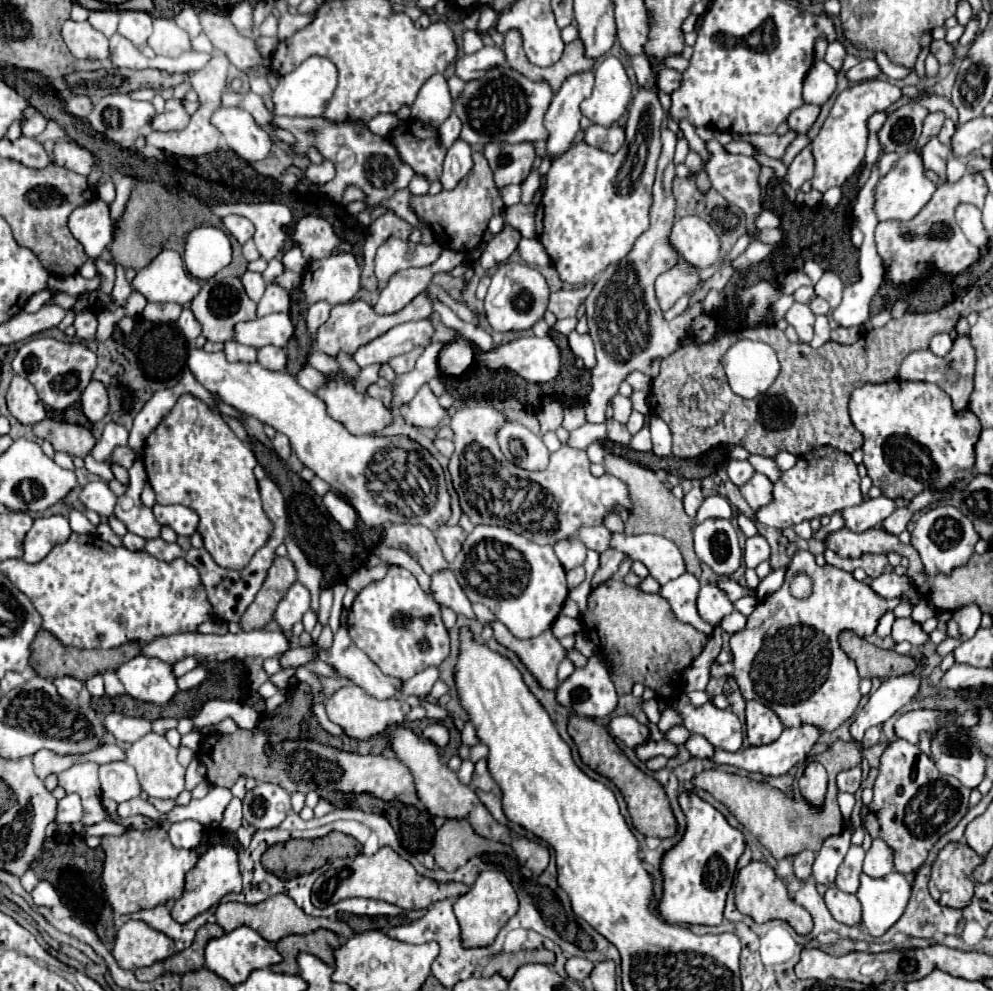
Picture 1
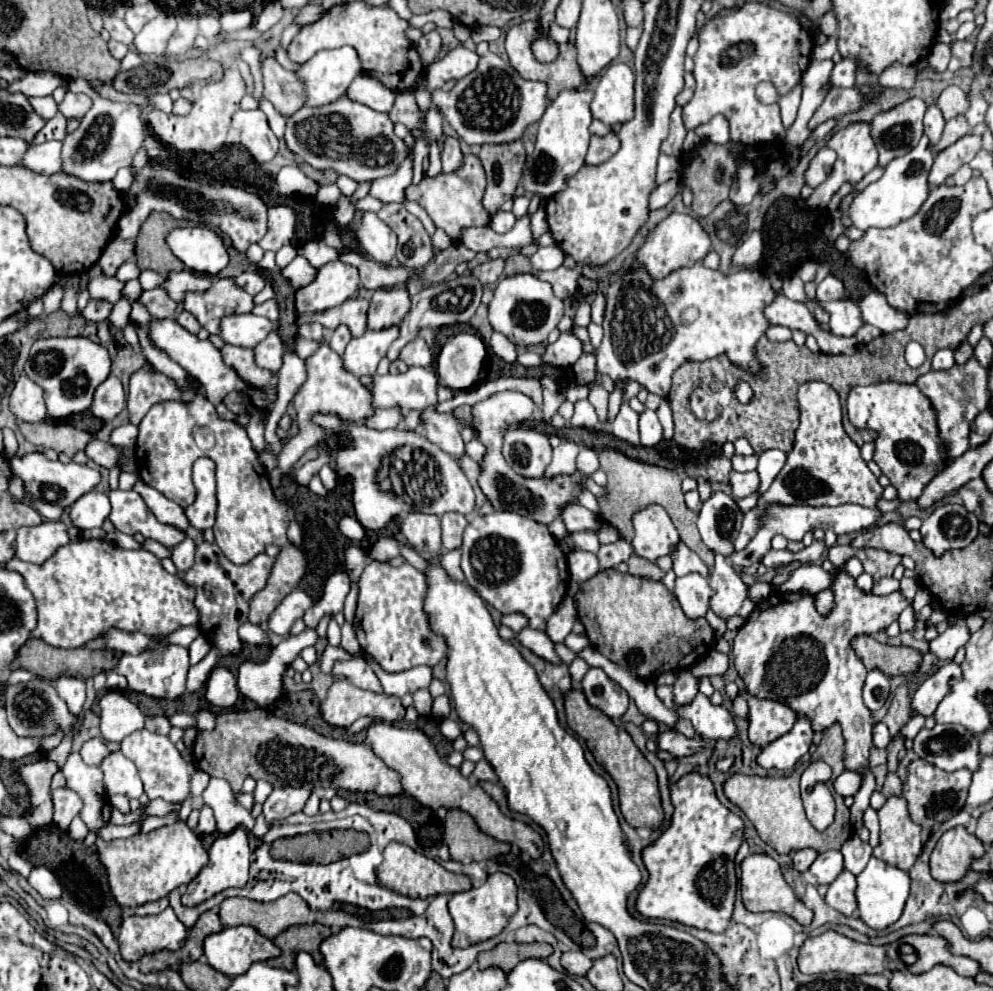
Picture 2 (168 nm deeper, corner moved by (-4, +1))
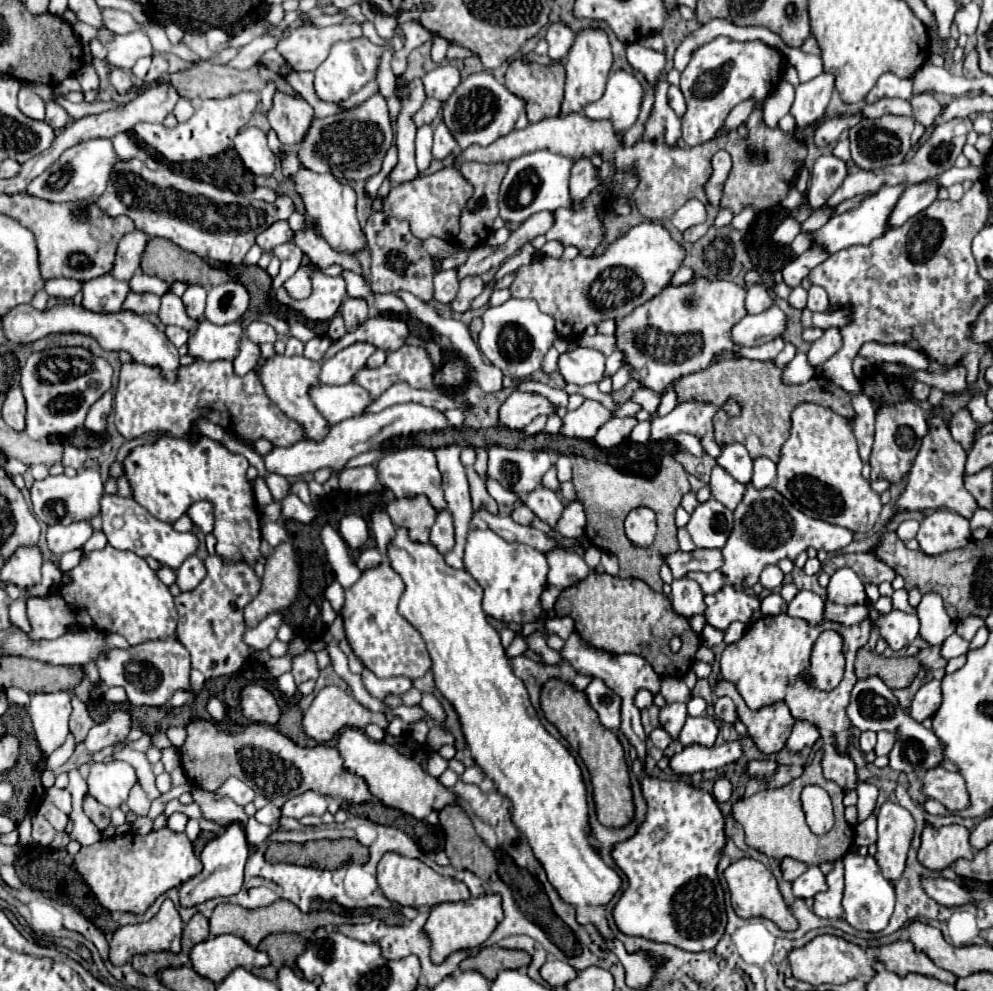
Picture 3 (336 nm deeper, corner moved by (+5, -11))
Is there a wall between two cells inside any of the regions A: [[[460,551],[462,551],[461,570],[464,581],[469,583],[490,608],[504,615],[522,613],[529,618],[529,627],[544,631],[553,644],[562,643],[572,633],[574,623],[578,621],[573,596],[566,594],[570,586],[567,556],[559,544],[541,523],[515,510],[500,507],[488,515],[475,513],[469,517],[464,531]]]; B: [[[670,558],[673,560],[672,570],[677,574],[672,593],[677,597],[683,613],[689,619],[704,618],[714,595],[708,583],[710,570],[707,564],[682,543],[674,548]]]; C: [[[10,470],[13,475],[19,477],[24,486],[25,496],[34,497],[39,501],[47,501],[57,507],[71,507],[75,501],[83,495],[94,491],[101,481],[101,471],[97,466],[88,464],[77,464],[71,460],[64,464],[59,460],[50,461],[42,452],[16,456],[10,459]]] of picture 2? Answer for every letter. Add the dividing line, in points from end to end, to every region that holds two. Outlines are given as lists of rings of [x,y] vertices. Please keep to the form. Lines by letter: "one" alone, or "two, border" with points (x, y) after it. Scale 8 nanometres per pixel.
A: two, border (566, 594), (548, 617), (544, 630)
B: two, border (677, 577), (696, 571), (707, 579)
C: one

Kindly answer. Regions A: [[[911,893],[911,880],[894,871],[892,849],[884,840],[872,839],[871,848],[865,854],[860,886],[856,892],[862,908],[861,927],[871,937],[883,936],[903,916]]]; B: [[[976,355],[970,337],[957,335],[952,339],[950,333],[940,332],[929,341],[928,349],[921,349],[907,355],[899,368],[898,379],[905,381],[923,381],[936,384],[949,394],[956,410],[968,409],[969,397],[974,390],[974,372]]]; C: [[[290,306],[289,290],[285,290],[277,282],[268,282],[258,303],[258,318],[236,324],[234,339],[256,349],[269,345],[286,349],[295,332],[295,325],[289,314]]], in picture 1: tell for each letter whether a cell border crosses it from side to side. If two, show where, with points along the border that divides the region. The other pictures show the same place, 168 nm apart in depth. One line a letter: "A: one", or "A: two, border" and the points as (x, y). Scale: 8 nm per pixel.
A: two, border (894, 871), (890, 871), (880, 877), (872, 877), (862, 873)
B: two, border (953, 339), (951, 347), (942, 355), (936, 355), (927, 349)
C: two, border (288, 313), (273, 312), (258, 317)

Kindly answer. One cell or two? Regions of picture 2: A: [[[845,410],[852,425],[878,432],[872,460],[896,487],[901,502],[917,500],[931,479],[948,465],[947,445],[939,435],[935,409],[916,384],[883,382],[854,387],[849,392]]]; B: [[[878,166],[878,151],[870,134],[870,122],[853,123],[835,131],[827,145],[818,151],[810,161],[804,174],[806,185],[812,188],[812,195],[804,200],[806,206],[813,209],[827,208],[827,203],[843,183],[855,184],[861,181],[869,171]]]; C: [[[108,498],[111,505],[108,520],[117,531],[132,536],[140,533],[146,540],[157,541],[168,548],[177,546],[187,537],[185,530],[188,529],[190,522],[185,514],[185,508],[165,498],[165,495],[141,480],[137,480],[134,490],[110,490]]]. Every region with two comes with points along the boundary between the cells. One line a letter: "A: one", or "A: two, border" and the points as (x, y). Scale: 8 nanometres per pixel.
A: one
B: two, border (825, 146), (834, 150), (837, 155), (836, 160), (825, 180), (812, 190)
C: two, border (134, 489), (157, 519), (163, 523), (181, 528), (184, 531)

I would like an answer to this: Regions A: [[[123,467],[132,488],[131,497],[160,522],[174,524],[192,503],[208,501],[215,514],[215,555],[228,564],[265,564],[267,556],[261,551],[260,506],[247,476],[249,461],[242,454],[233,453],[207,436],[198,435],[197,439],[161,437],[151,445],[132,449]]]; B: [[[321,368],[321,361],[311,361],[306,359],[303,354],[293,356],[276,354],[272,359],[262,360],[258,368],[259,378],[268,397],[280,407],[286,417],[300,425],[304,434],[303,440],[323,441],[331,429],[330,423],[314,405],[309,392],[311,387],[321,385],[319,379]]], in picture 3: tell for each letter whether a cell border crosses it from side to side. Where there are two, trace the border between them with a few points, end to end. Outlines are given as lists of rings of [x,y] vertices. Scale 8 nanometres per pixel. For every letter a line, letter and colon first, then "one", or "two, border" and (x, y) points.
A: one
B: one

